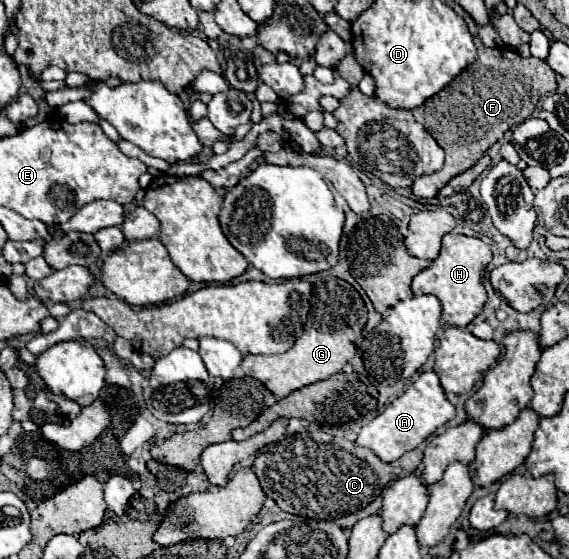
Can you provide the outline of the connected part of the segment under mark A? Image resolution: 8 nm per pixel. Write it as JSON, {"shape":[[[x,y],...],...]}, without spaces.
{"shape":[[[433,370],[421,372],[403,396],[395,398],[379,416],[375,416],[369,424],[361,428],[357,444],[373,450],[383,462],[393,462],[401,458],[405,452],[417,448],[425,438],[429,438],[451,418],[455,418],[455,406],[445,398],[437,374]]]}

